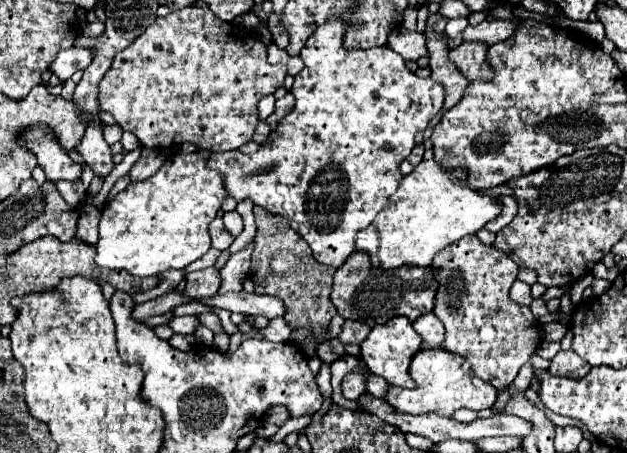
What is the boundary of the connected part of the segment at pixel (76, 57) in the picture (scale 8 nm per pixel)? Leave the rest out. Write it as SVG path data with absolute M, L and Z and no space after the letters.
M72 46L68 50L62 50L58 58L48 66L48 70L56 74L60 80L68 80L76 70L86 70L88 64L92 62L92 56L94 56L92 50Z

